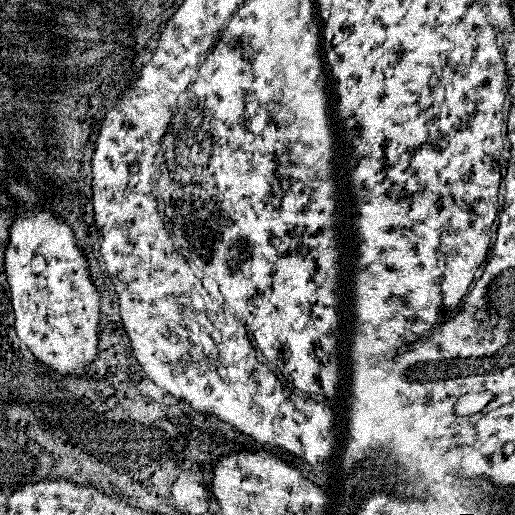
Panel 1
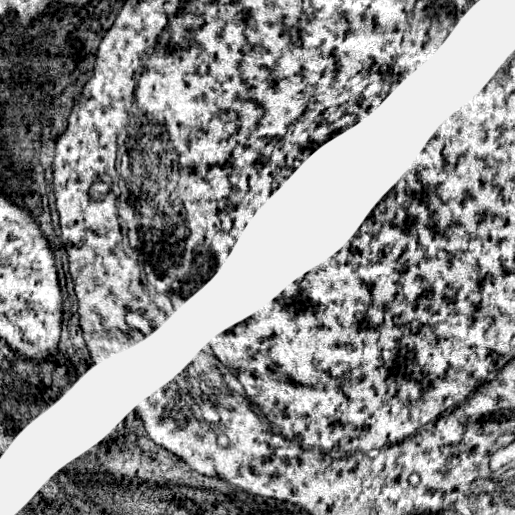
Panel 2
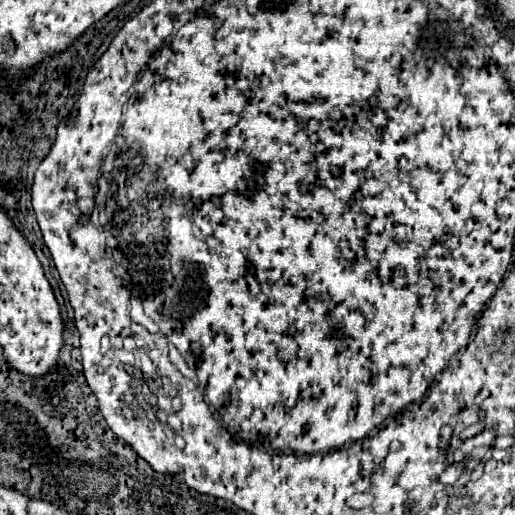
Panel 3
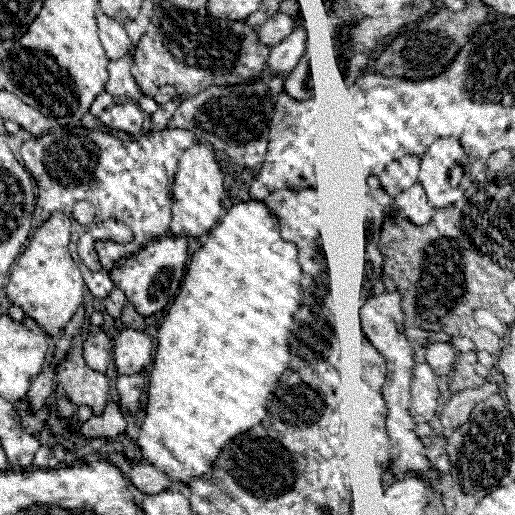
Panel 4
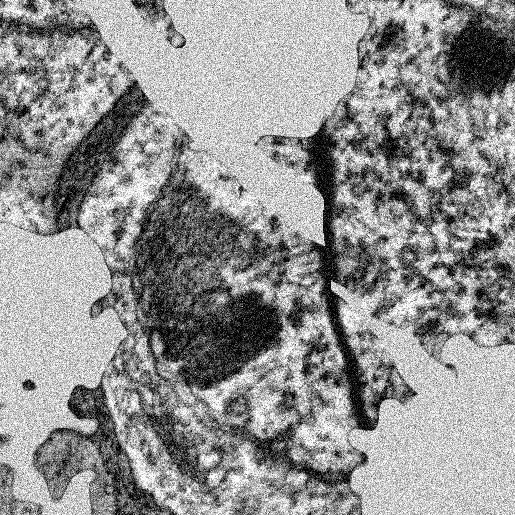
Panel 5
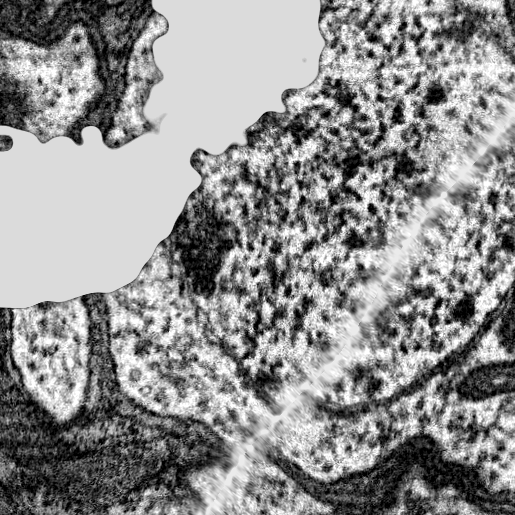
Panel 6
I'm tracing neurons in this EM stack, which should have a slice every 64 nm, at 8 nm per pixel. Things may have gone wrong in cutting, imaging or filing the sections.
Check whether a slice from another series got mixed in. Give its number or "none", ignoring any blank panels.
4

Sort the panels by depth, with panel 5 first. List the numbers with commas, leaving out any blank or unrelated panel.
5, 3, 2, 1, 6

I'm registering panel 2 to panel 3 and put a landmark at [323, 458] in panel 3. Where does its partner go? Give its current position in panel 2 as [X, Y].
[383, 456]

